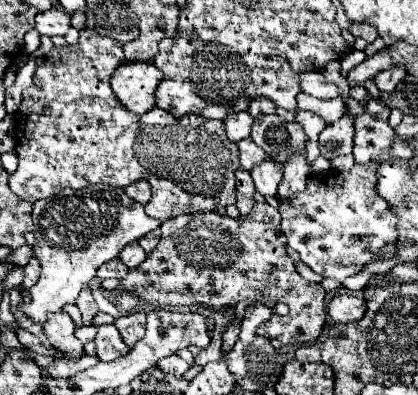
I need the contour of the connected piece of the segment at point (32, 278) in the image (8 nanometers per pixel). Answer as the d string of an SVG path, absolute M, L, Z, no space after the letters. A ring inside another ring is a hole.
M31 258L29 264L25 266L25 278L23 278L23 288L31 288L37 282L37 276L41 272L41 266L37 264L37 258Z

